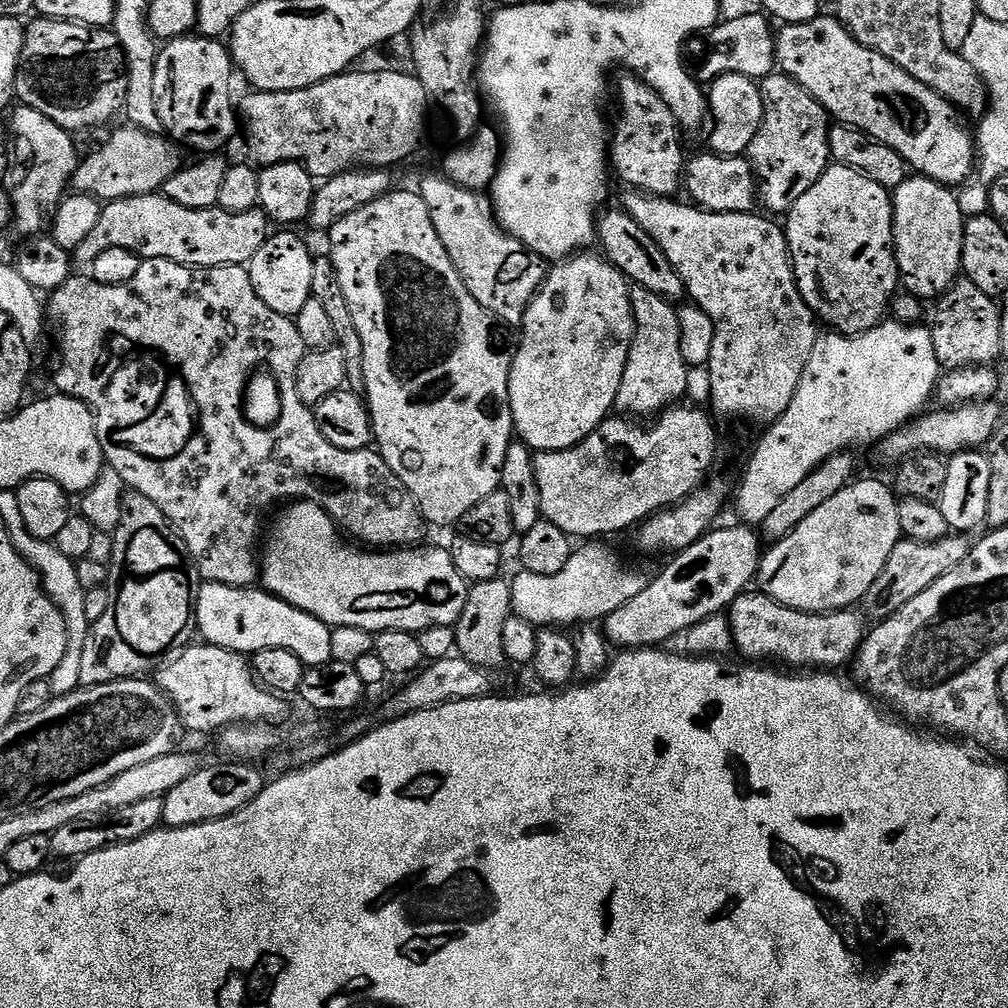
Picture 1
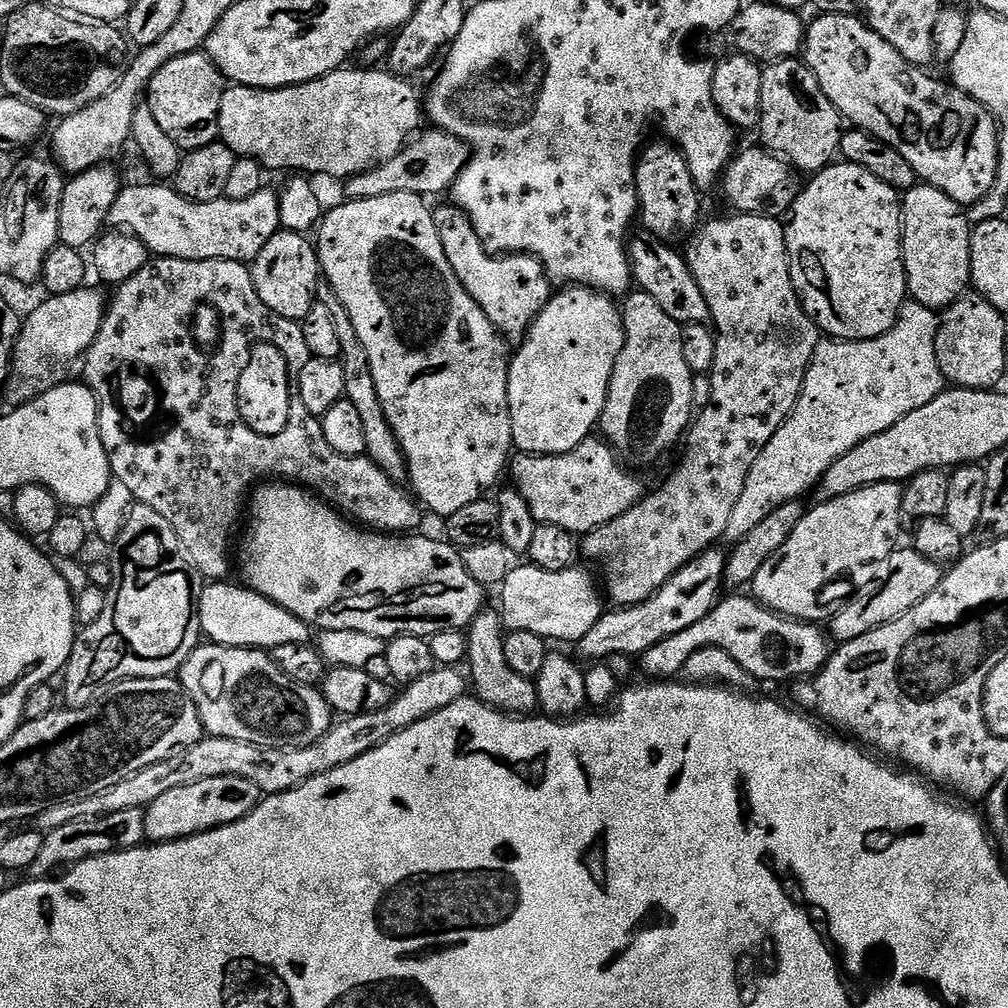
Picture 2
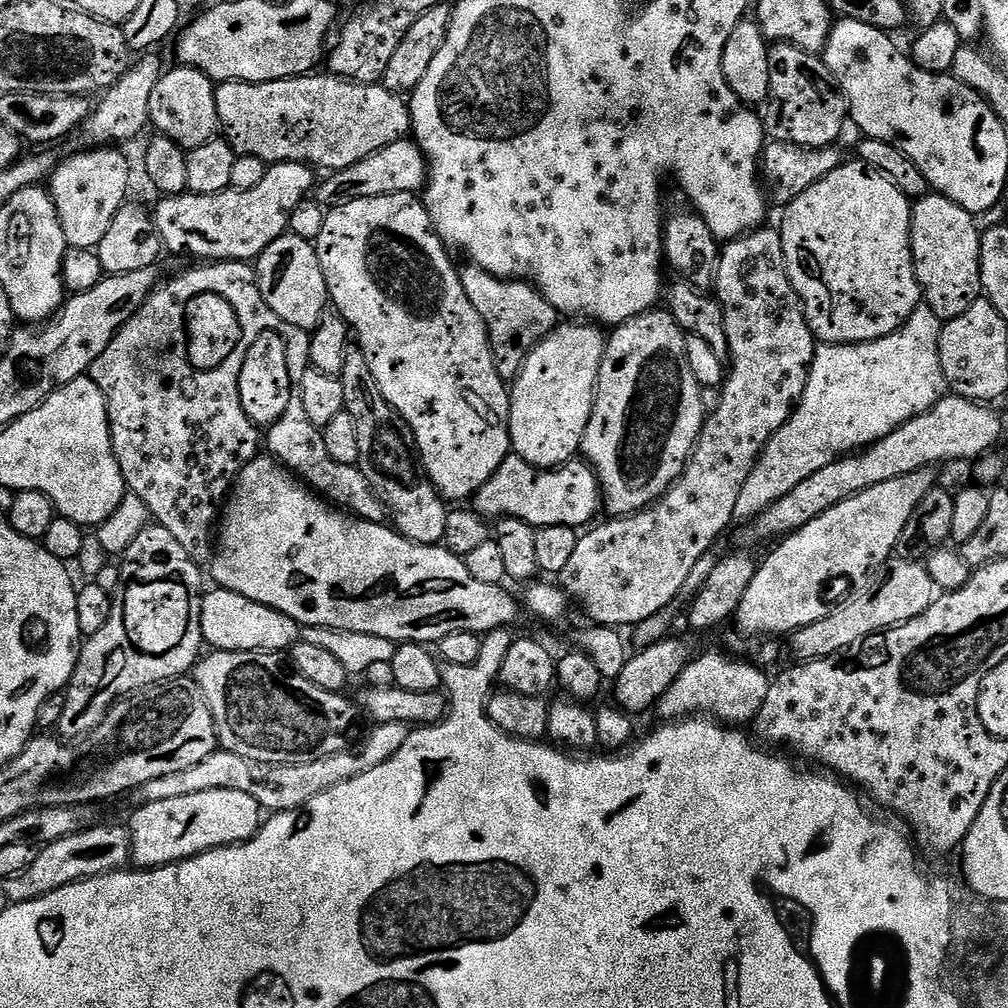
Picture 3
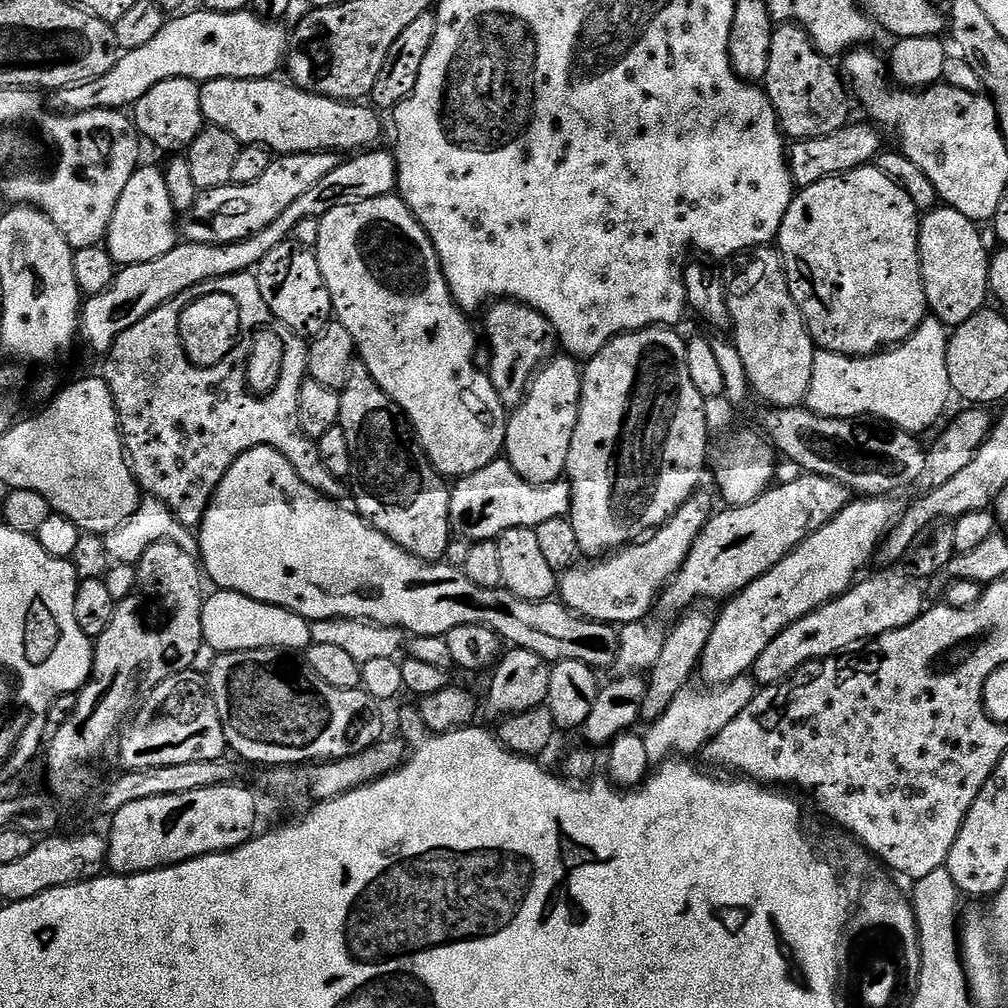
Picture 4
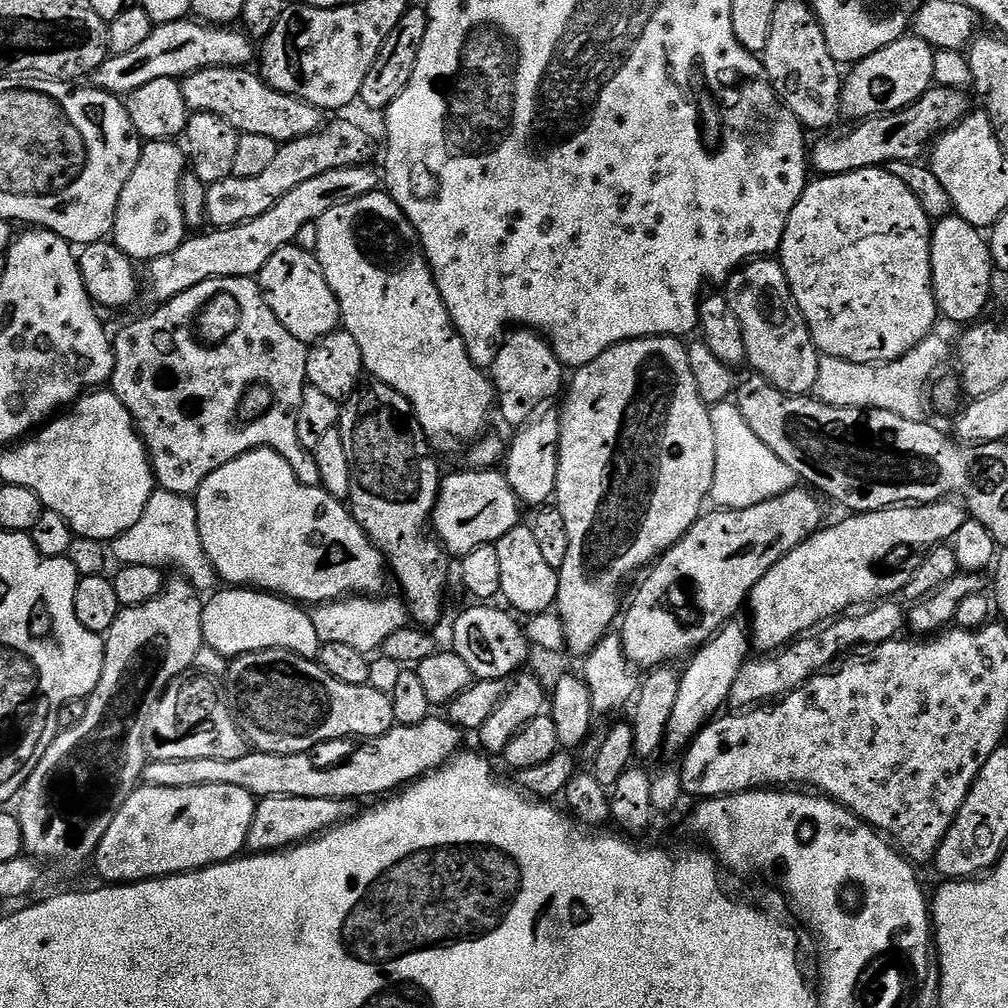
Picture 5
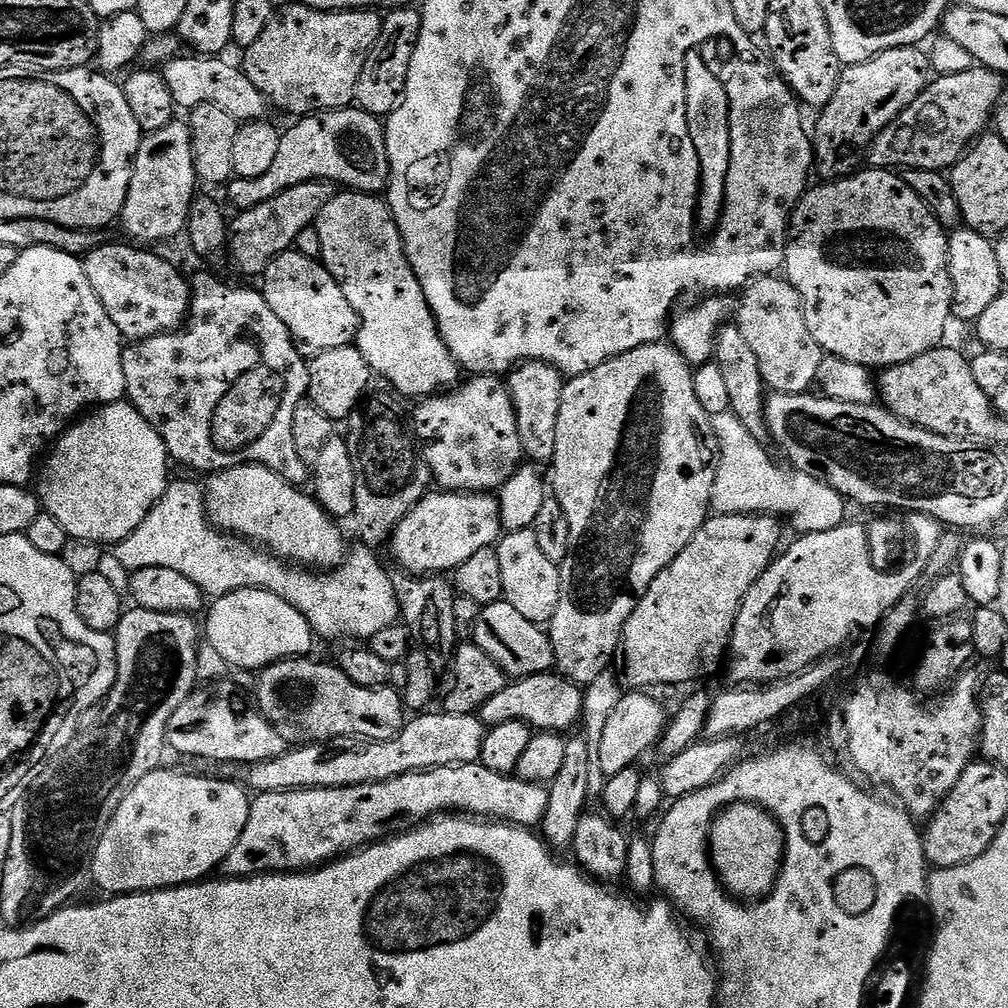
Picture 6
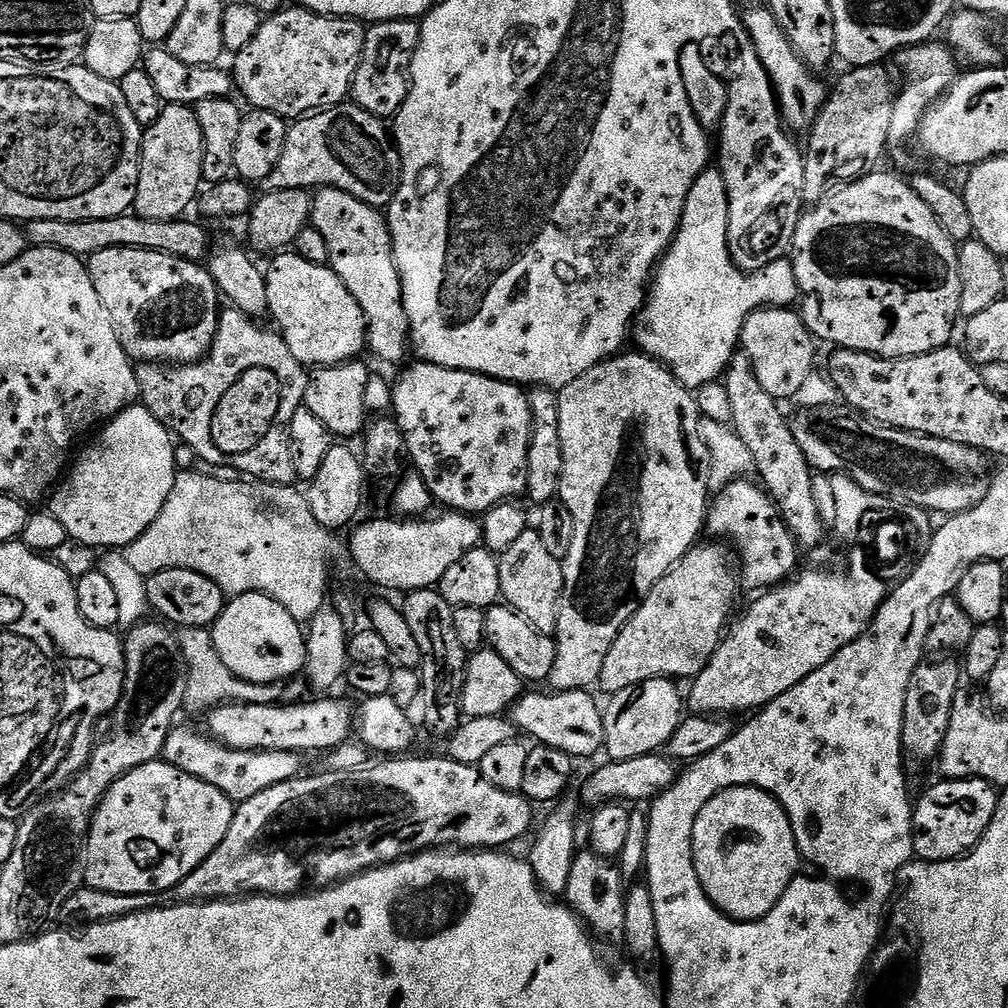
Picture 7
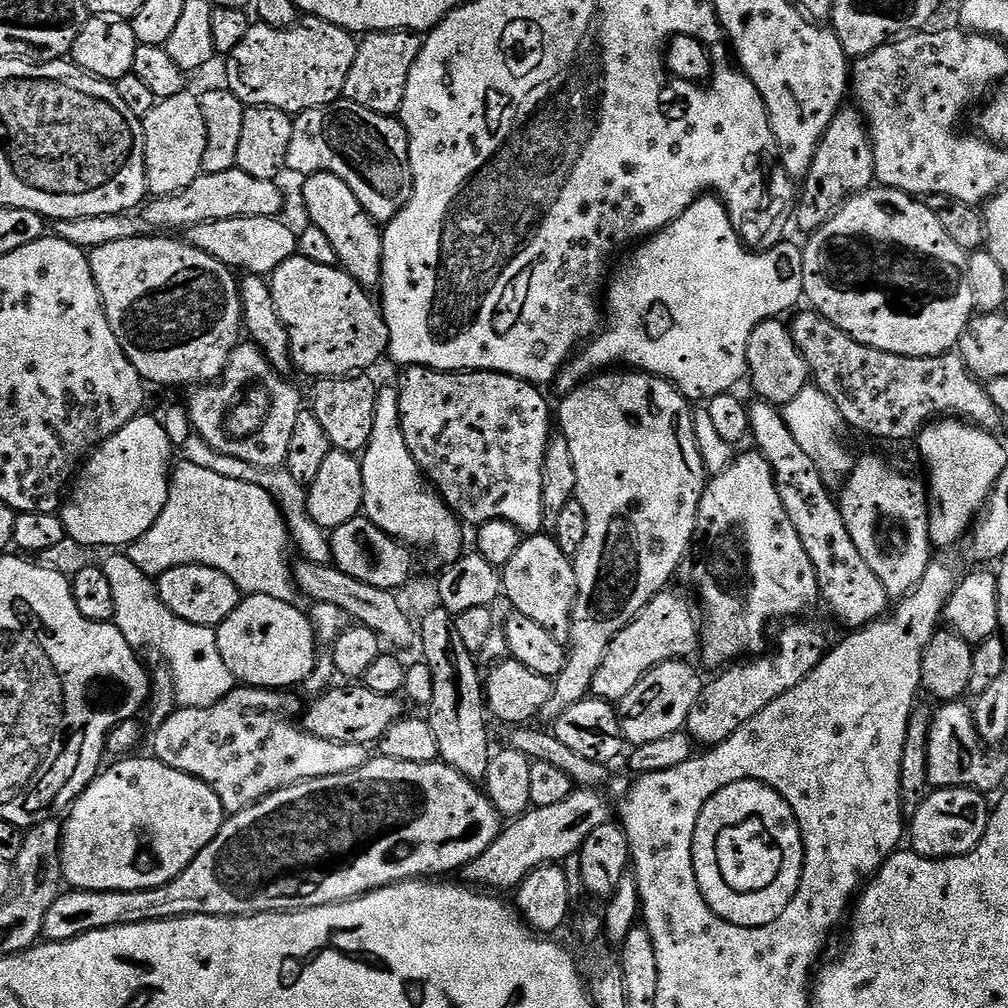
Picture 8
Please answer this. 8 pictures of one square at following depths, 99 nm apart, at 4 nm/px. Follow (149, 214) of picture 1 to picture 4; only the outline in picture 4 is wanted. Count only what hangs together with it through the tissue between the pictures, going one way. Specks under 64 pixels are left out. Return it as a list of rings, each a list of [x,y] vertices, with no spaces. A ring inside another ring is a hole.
[[[299,152],[289,156],[277,155],[266,174],[249,184],[227,184],[224,188],[209,188],[197,195],[192,211],[182,220],[182,236],[190,244],[229,244],[264,230],[306,190],[312,189],[330,170],[340,163],[335,152]]]

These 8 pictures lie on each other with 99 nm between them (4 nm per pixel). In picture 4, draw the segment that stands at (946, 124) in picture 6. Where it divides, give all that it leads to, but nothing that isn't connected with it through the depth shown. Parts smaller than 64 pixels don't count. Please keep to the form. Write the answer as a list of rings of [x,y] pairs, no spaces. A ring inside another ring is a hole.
[[[849,122],[844,127],[834,130],[834,134],[795,141],[786,152],[793,185],[797,189],[809,188],[814,186],[814,182],[822,182],[831,176],[871,165],[882,151],[882,145],[880,145],[882,132],[871,122],[863,123]]]

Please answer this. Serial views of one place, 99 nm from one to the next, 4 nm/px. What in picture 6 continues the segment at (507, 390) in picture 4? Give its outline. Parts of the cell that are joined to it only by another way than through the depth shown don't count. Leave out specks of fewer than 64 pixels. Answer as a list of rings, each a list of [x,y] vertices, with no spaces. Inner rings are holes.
[[[526,360],[507,373],[506,383],[518,424],[518,442],[522,442],[524,456],[533,465],[547,465],[554,458],[554,442],[558,430],[558,410],[562,406],[565,377],[557,368],[537,360]]]

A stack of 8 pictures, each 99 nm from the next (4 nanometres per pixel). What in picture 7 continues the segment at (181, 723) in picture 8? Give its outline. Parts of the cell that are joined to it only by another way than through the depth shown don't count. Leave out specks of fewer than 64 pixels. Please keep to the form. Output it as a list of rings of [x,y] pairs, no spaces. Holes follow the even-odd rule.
[[[173,727],[166,738],[162,759],[165,764],[178,766],[186,774],[194,774],[210,786],[218,786],[226,798],[233,802],[249,800],[270,786],[278,786],[287,780],[297,779],[301,775],[301,757],[295,752],[251,752],[226,746],[207,731],[196,728]]]

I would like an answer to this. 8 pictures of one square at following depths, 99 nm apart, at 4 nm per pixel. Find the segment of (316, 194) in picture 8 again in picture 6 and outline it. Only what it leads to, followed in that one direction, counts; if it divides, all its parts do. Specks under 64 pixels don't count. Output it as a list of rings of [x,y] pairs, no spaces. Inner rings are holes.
[[[344,190],[326,202],[314,226],[322,242],[320,260],[334,282],[342,286],[342,294],[346,294],[346,302],[350,302],[354,314],[358,314],[360,333],[356,336],[355,347],[360,349],[373,373],[389,380],[404,396],[427,398],[451,389],[461,379],[462,369],[442,342],[436,319],[404,252],[404,239],[387,203],[376,194]]]

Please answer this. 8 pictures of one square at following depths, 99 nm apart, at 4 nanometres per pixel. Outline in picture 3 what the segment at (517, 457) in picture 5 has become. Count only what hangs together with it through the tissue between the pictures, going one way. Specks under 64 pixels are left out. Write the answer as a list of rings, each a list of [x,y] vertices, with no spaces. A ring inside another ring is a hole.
[[[560,322],[557,323],[553,332],[548,333],[539,344],[533,348],[532,353],[524,359],[522,370],[516,375],[515,380],[510,384],[510,395],[512,401],[510,402],[510,422],[508,429],[510,430],[510,438],[512,439],[512,452],[520,456],[526,462],[530,462],[535,468],[547,468],[555,470],[561,464],[568,463],[580,452],[580,443],[584,440],[586,434],[586,426],[590,422],[590,414],[592,413],[592,403],[596,397],[596,383],[598,382],[598,374],[602,366],[602,358],[604,357],[604,346],[606,343],[605,333],[600,333],[601,329],[592,322]]]

